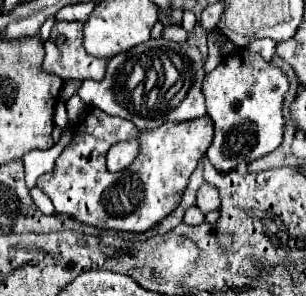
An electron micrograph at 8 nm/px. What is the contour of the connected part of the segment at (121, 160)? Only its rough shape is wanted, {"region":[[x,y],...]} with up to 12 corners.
{"region":[[138,140],[114,144],[108,170],[124,170],[138,156]]}

